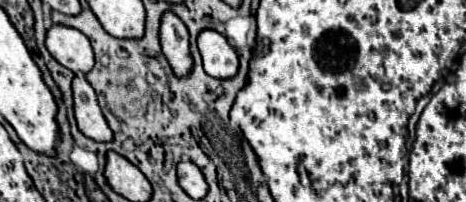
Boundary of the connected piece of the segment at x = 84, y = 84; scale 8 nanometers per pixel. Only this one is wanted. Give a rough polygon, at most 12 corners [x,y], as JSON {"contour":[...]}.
{"contour":[[74,78],[74,112],[80,132],[96,142],[112,142],[94,88]]}

